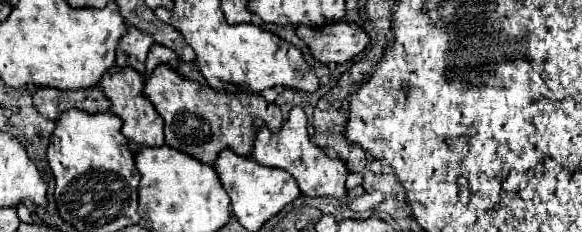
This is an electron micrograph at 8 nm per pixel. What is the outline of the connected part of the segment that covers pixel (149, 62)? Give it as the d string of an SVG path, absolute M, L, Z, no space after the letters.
M154 44L148 52L148 58L146 58L146 70L144 70L144 76L148 78L152 74L152 70L158 66L158 64L170 64L172 68L176 68L178 64L178 56L174 50L166 48L166 46L160 46L160 44Z

